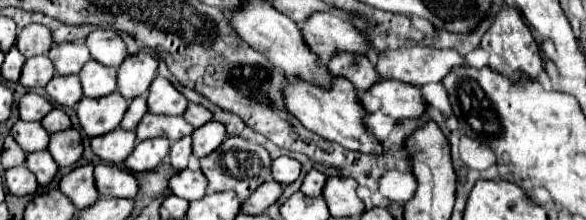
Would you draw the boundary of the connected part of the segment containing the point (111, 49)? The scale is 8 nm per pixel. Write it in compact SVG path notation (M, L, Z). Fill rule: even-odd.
M96 30L86 38L92 58L104 66L120 66L128 56L124 40L116 30Z

